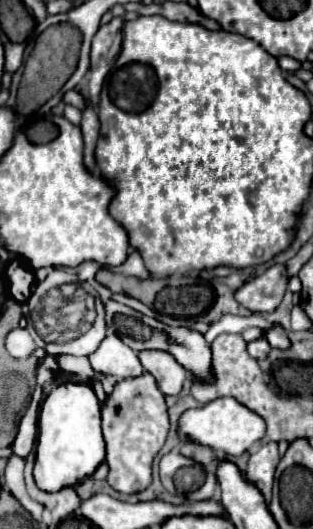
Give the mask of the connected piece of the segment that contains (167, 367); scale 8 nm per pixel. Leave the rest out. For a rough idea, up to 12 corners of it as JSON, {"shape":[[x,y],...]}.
{"shape":[[139,351],[163,395],[179,395],[187,371],[165,351]]}

